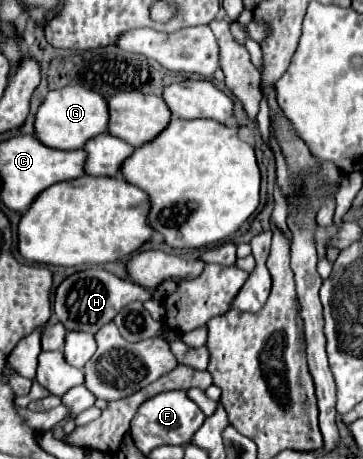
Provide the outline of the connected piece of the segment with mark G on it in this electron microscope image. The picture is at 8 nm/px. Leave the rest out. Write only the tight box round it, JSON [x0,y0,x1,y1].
[34,86,108,150]

